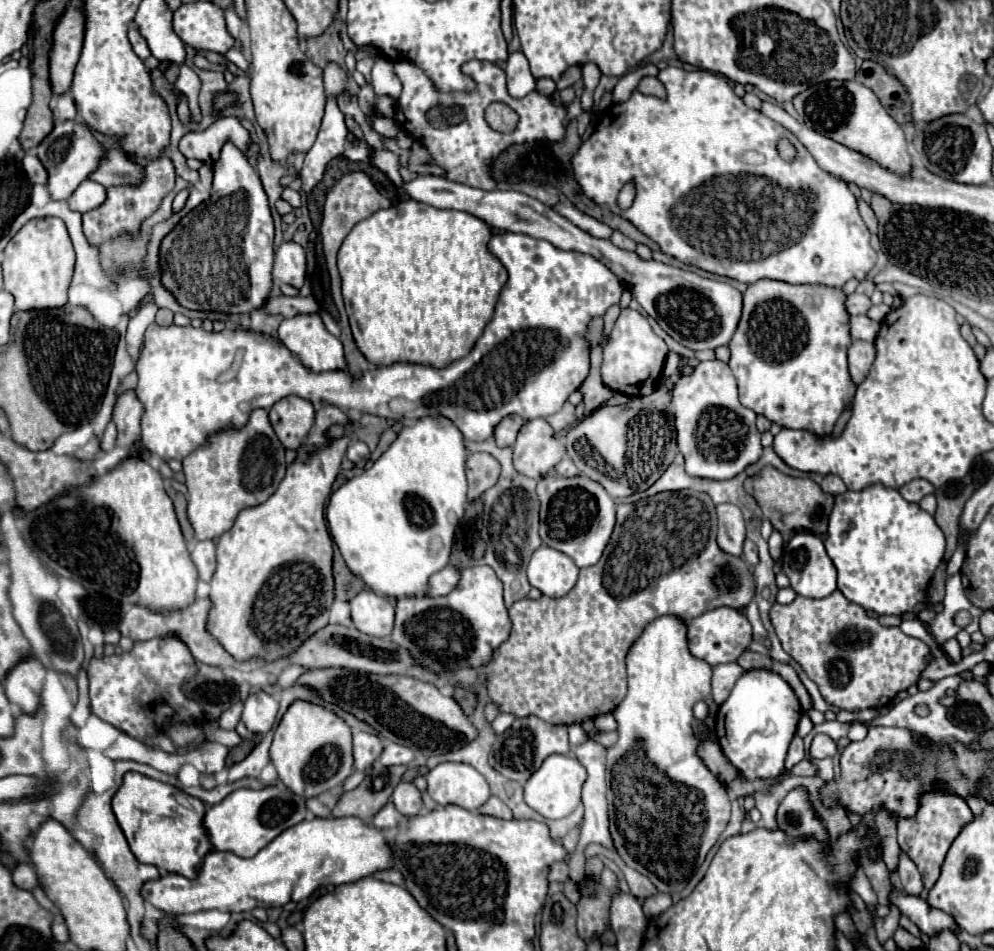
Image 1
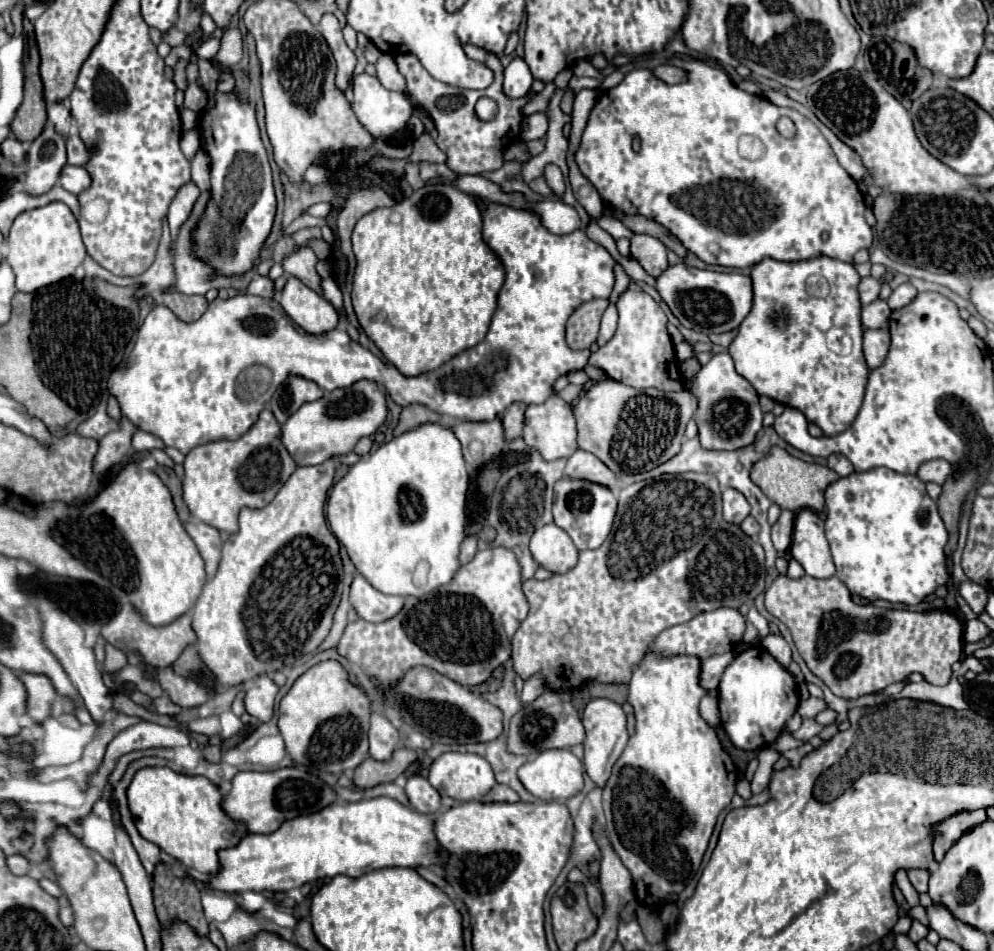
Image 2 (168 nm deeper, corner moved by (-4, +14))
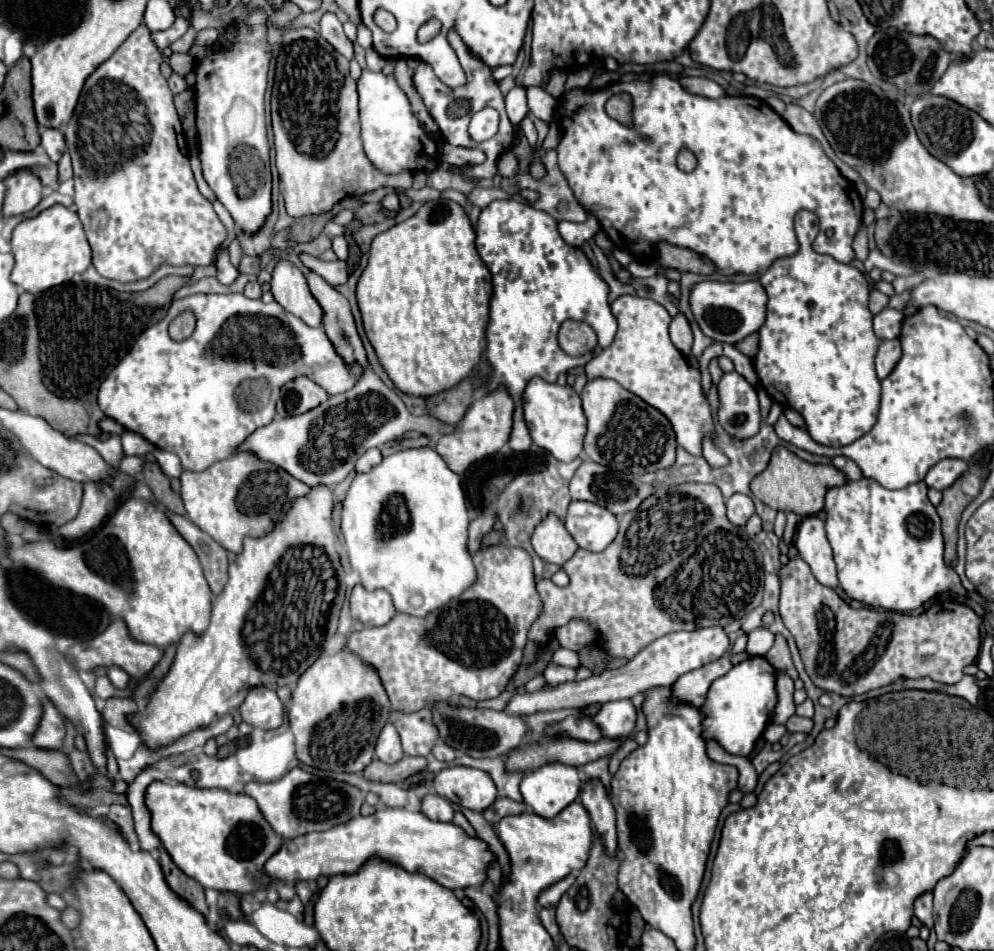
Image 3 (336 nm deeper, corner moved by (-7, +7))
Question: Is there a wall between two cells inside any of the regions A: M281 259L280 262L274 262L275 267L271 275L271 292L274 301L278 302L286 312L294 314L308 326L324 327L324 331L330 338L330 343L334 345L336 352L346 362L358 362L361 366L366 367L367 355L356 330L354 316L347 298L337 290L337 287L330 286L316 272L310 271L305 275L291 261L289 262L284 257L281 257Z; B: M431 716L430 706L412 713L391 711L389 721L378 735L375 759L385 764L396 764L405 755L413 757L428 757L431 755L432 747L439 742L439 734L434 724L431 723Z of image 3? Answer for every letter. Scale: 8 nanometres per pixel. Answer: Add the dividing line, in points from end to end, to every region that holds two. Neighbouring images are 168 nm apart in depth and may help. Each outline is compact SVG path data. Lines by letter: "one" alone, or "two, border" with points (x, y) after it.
A: two, border (305, 275), (309, 291), (323, 311), (322, 326)
B: two, border (389, 720), (397, 731), (404, 755)

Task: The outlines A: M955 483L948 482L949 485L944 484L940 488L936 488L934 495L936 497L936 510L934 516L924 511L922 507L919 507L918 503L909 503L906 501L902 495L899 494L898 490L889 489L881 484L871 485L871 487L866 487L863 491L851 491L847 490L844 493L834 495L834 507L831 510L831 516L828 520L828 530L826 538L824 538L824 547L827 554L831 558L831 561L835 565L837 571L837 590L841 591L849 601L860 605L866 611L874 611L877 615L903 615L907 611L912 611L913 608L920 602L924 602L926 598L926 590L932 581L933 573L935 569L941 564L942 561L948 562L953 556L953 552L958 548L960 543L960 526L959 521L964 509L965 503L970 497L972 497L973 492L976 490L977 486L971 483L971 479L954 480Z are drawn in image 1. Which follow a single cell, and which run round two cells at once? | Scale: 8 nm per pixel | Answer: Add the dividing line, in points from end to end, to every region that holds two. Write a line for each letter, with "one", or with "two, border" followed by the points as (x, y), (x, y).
A: two, border (934, 516), (934, 521), (945, 537), (943, 560)

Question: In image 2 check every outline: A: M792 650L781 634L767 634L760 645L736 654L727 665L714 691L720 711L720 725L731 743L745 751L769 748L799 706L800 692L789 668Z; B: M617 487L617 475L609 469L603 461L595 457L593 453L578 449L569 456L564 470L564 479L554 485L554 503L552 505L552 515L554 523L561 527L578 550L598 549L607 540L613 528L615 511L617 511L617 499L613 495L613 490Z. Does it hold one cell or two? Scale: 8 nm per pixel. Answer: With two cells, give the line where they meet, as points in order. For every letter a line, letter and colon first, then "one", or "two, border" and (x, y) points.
A: two, border (759, 645), (782, 666), (788, 669)
B: two, border (564, 478), (589, 480), (602, 484), (612, 491)

